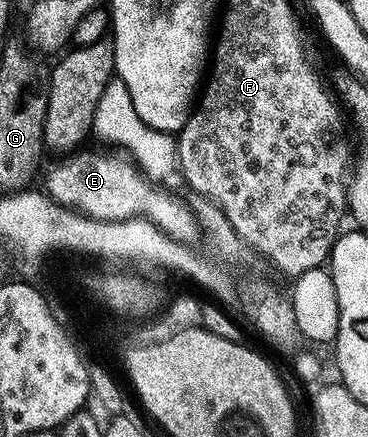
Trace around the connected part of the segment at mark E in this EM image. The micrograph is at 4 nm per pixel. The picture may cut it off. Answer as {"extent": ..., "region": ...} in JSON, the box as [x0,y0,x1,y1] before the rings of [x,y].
{"extent":[45,149,201,244],"region":[[[80,149],[66,156],[60,157],[59,162],[51,166],[47,174],[47,187],[45,193],[53,202],[66,206],[78,213],[85,214],[89,218],[100,218],[106,222],[120,222],[126,218],[138,218],[140,216],[152,222],[158,230],[163,230],[175,242],[184,244],[194,243],[194,238],[201,234],[201,223],[194,209],[190,210],[179,198],[174,198],[167,190],[162,190],[162,185],[156,184],[148,178],[126,154],[122,152],[107,152],[102,154],[99,150]]]}

